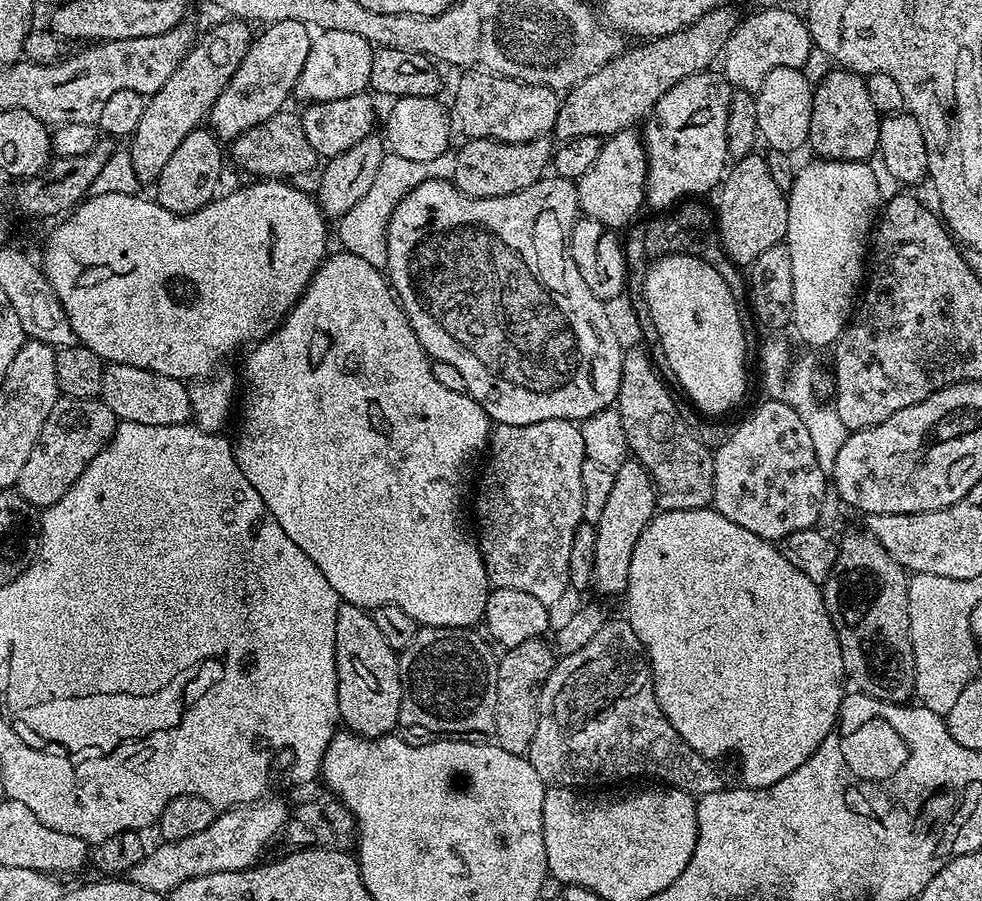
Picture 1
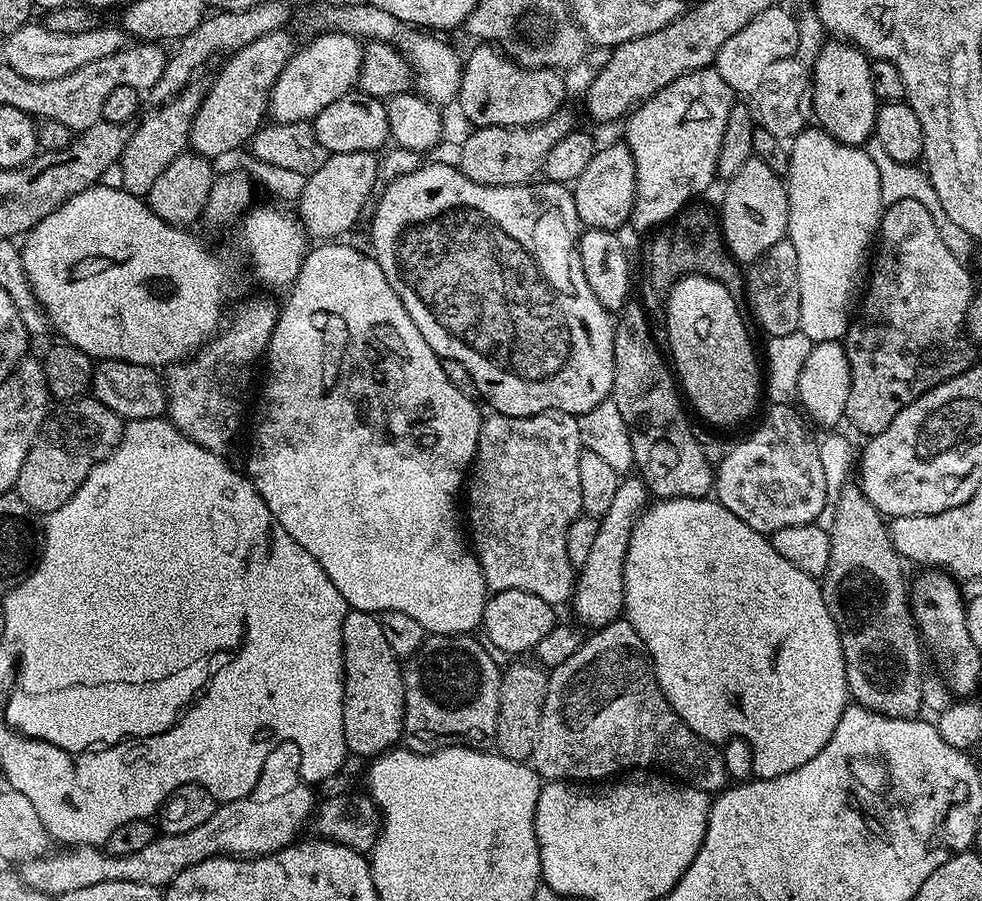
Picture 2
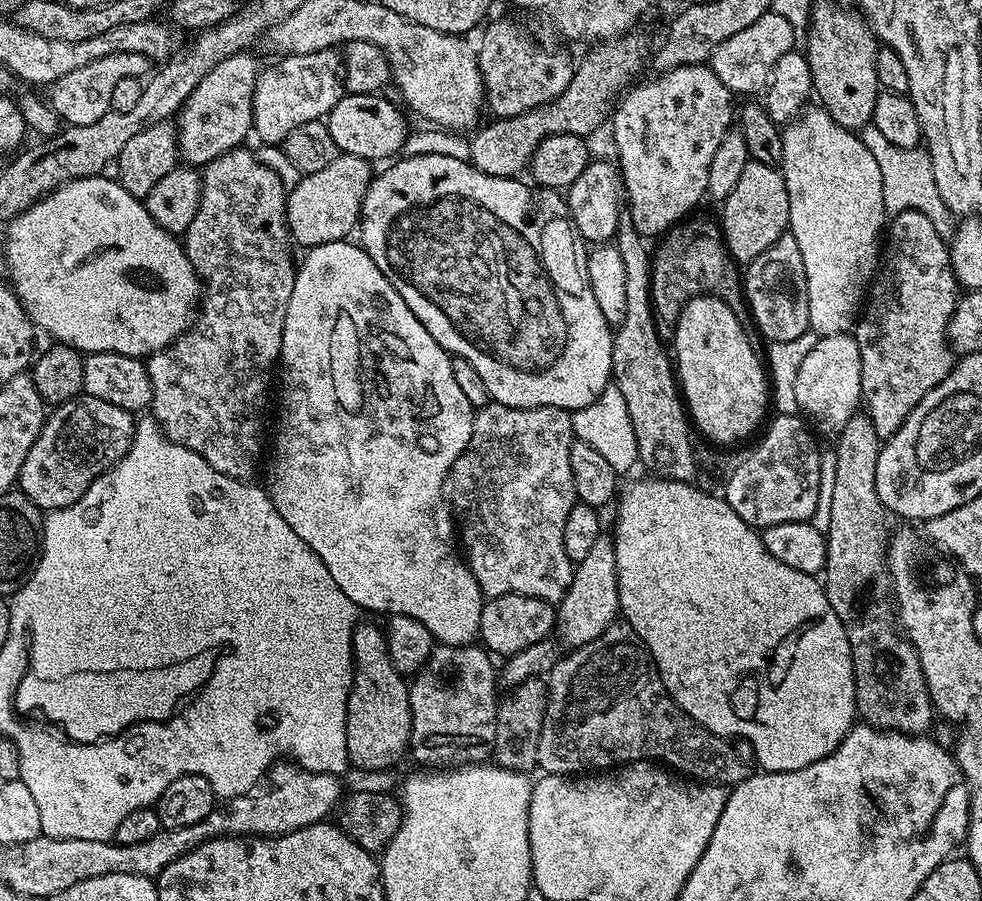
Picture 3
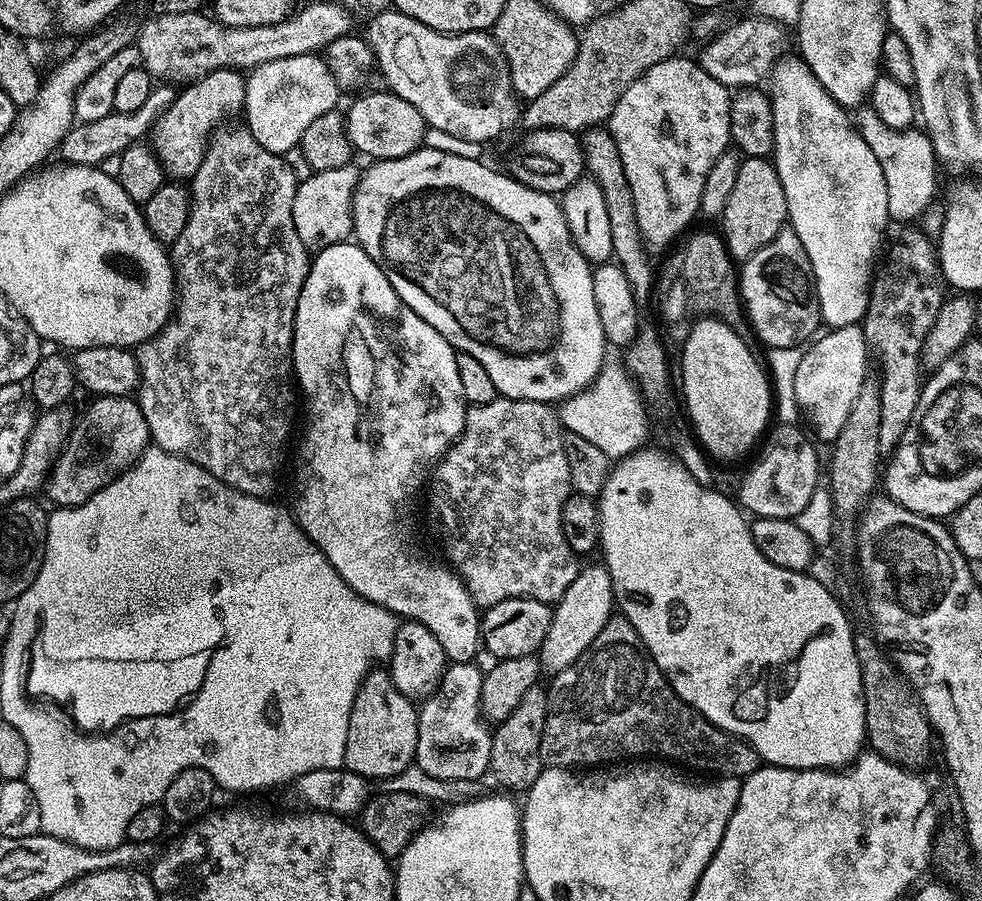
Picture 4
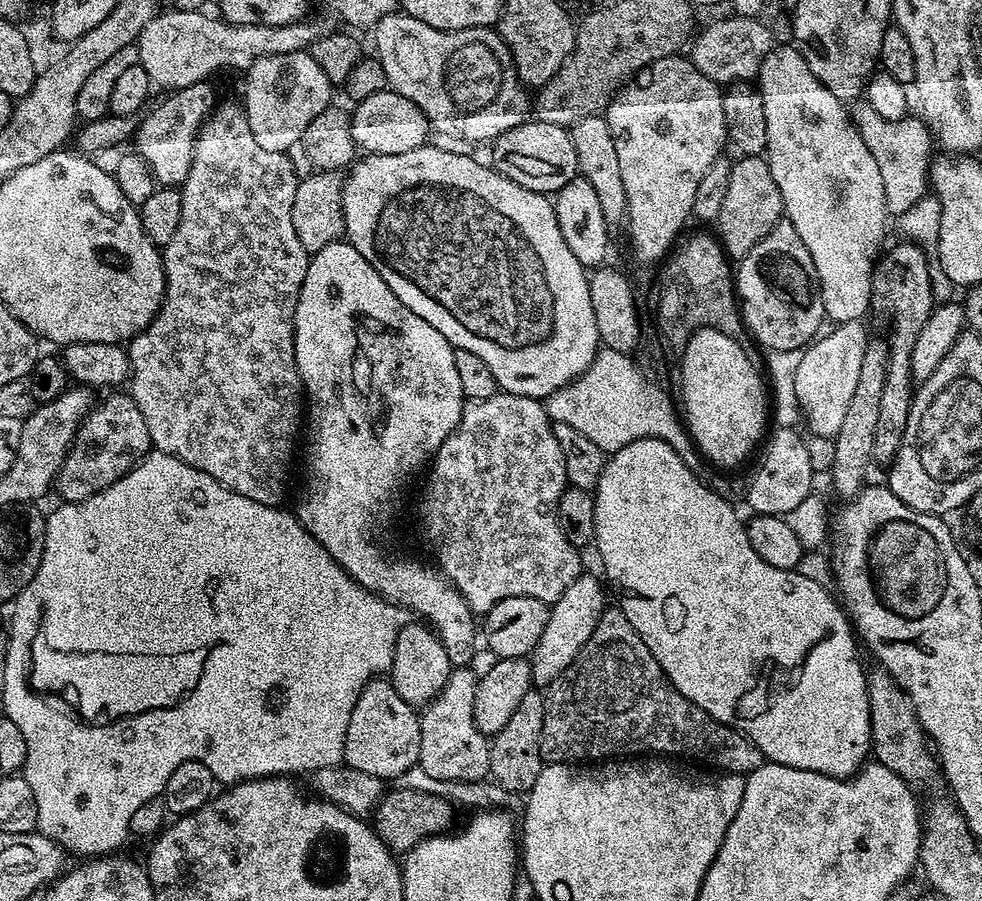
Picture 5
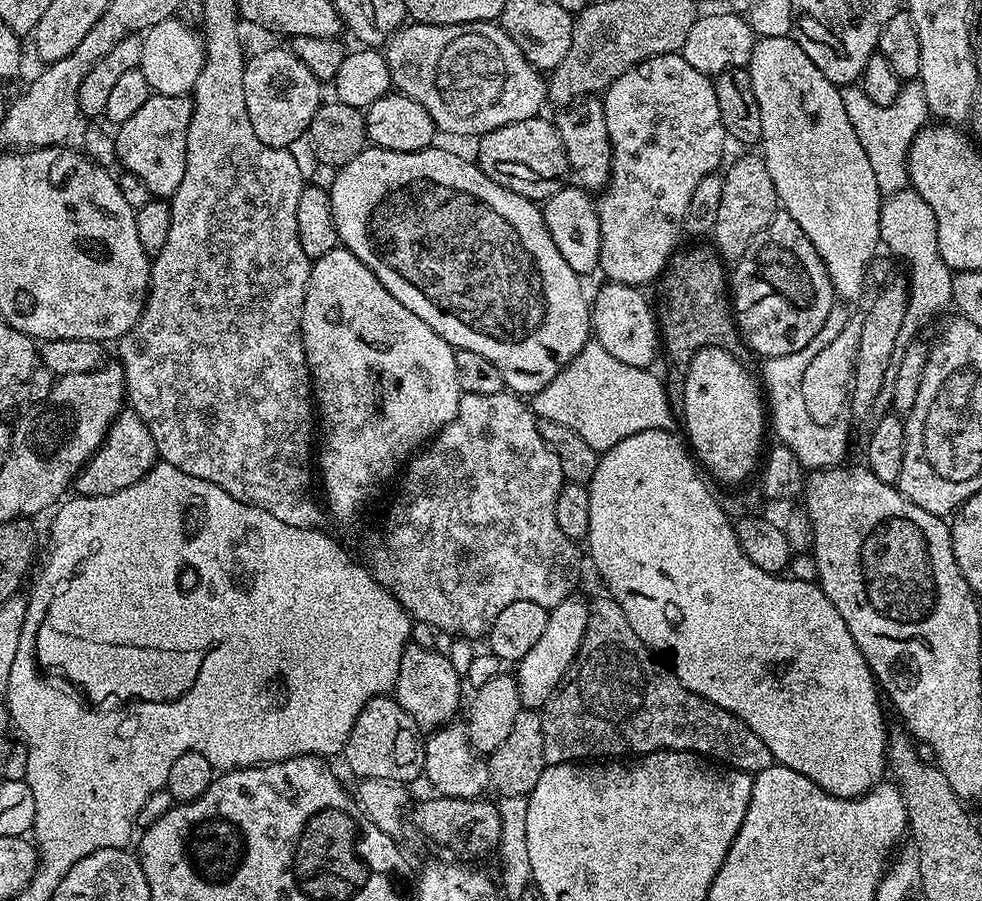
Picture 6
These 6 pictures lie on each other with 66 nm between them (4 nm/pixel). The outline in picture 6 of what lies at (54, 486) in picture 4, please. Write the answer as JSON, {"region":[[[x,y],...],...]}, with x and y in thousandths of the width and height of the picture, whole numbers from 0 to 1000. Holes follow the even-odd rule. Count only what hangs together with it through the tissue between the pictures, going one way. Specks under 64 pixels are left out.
{"region":[[[128,453],[114,469],[109,486],[77,529],[75,542],[84,550],[114,550],[120,544],[143,534],[160,513],[159,492],[153,477],[137,456]]]}

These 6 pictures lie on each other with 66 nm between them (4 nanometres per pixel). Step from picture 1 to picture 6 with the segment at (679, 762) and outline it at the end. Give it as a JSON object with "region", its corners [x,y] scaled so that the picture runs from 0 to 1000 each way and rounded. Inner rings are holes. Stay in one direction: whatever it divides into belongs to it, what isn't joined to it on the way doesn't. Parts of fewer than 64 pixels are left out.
{"region":[[[618,659],[602,667],[593,717],[552,794],[555,849],[603,846],[608,841],[647,841],[660,835],[708,835],[726,845],[734,844],[729,846],[741,852],[767,859],[788,847],[780,824],[776,824],[760,801],[695,761],[683,740],[669,731],[654,708],[642,699],[642,690],[637,690],[633,673]]]}

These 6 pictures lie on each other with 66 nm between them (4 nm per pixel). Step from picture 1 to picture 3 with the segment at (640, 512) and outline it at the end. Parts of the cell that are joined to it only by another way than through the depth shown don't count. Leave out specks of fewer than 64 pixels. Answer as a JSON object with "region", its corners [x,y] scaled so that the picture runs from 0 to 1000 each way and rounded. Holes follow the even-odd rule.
{"region":[[[613,593],[597,619],[586,627],[580,650],[566,675],[565,705],[575,720],[592,719],[597,713],[605,713],[613,699],[628,691],[630,678],[627,602],[622,594]]]}

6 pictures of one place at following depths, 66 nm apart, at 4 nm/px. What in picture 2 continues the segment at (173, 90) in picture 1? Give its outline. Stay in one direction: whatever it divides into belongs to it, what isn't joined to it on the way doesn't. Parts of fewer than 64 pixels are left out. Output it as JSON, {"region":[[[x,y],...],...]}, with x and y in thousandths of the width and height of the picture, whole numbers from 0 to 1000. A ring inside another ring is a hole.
{"region":[[[204,91],[193,92],[173,113],[156,119],[156,124],[135,141],[132,158],[128,158],[128,166],[122,173],[125,210],[132,218],[150,219],[153,206],[157,206],[165,189],[192,163],[193,144],[208,112],[209,101],[209,94]]]}

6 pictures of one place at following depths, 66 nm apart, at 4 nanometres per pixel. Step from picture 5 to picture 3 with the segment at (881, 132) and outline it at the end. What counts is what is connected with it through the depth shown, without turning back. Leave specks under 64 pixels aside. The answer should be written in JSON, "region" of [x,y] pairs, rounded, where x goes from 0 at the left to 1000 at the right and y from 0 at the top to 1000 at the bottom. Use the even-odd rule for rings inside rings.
{"region":[[[884,139],[877,143],[875,148],[876,155],[885,166],[886,171],[893,176],[894,186],[898,192],[899,200],[899,226],[901,234],[905,239],[912,239],[923,233],[935,233],[936,236],[943,238],[951,248],[951,255],[961,267],[968,267],[974,259],[976,248],[973,236],[963,229],[959,218],[952,205],[950,182],[942,165],[921,164],[910,162],[908,158],[903,156],[894,142]]]}

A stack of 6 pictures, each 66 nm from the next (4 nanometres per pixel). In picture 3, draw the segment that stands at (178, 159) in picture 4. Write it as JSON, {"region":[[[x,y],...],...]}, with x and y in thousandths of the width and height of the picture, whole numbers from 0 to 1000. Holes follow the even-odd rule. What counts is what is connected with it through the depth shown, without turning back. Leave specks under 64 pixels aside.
{"region":[[[249,55],[230,64],[230,69],[222,69],[202,95],[189,109],[189,113],[181,125],[181,141],[179,159],[181,173],[188,183],[207,184],[218,180],[231,169],[249,159],[253,147],[258,145],[257,119],[259,118],[259,102],[265,87],[267,71],[264,71],[257,58]]]}

